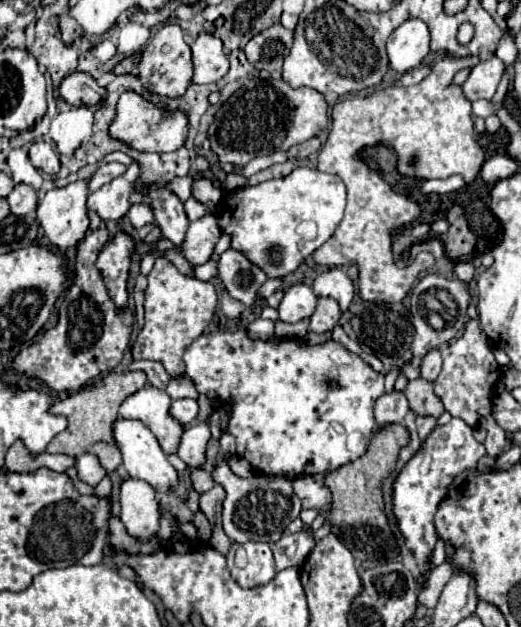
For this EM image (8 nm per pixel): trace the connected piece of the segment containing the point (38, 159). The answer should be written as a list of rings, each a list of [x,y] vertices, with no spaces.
[[[48,137],[48,143],[46,141],[32,143],[32,147],[30,147],[30,161],[32,161],[32,165],[38,171],[48,173],[48,175],[54,175],[54,173],[60,171],[60,157],[58,157],[50,137]]]

